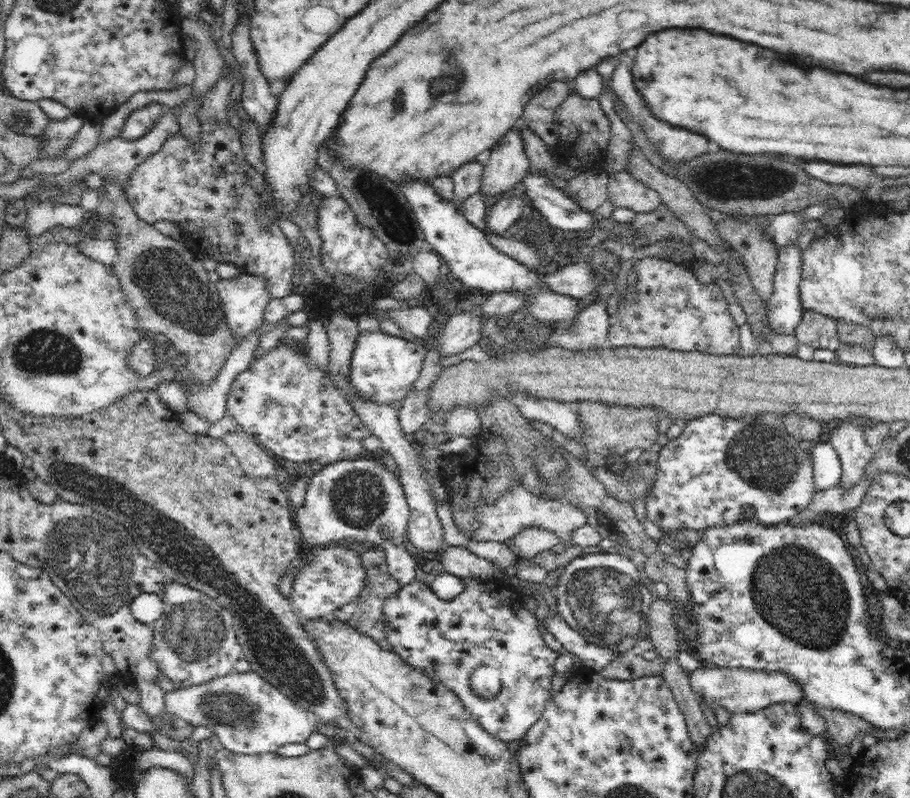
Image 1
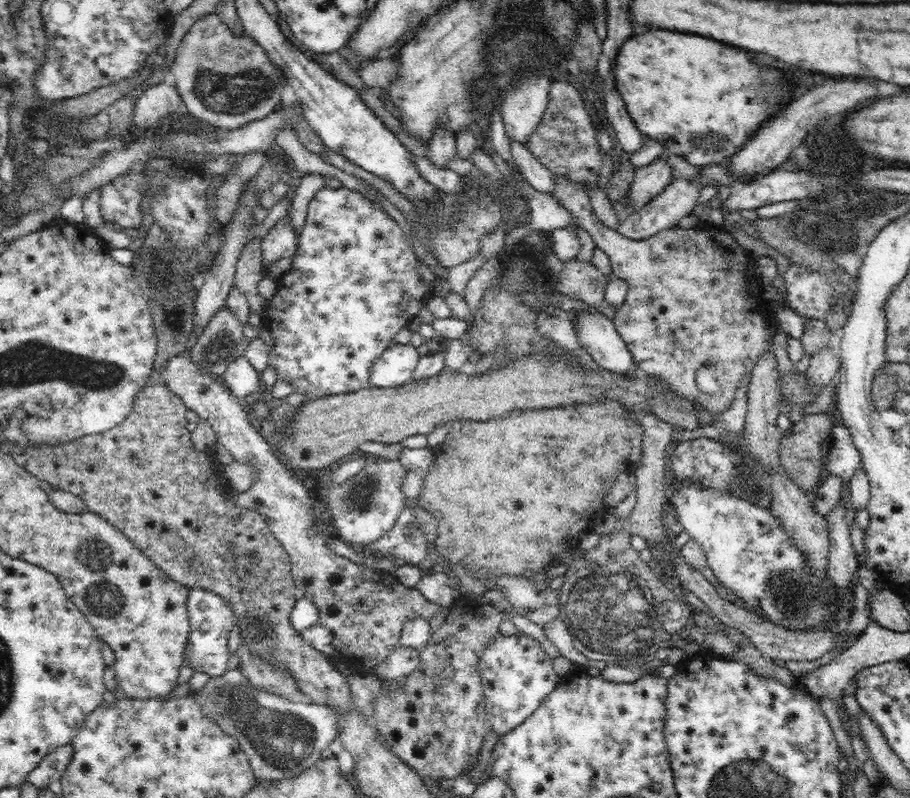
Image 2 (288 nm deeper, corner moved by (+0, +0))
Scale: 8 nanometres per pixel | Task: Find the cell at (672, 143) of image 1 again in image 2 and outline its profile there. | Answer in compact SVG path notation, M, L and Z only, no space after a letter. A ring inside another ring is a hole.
M664 154L646 168L636 168L636 176L632 182L632 188L628 192L628 202L632 208L644 208L646 202L654 200L666 186L670 186L670 180L674 176L674 166L670 162L670 156Z

